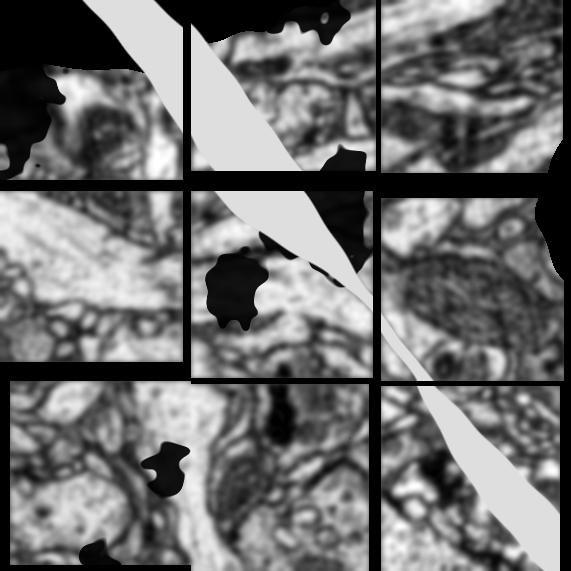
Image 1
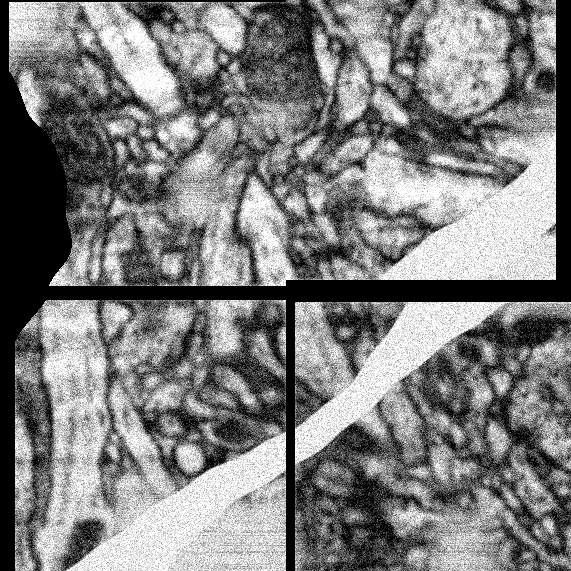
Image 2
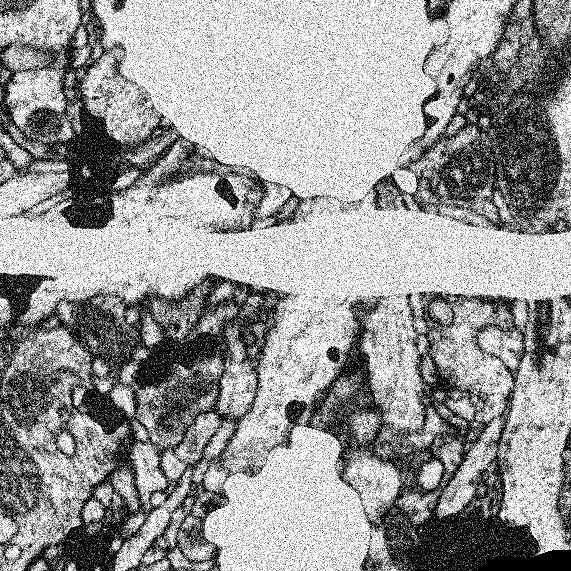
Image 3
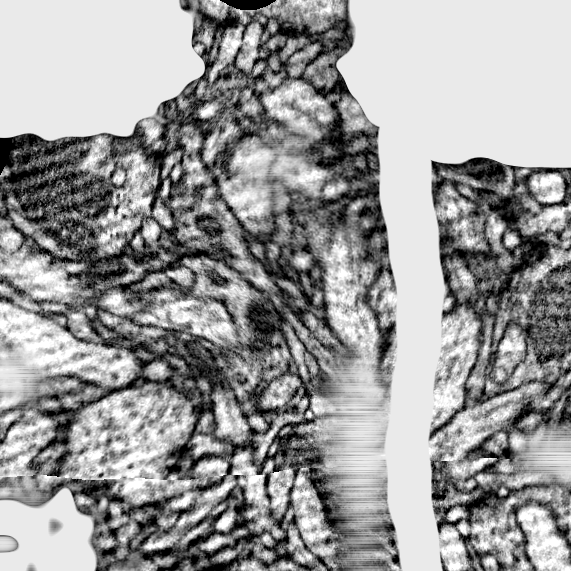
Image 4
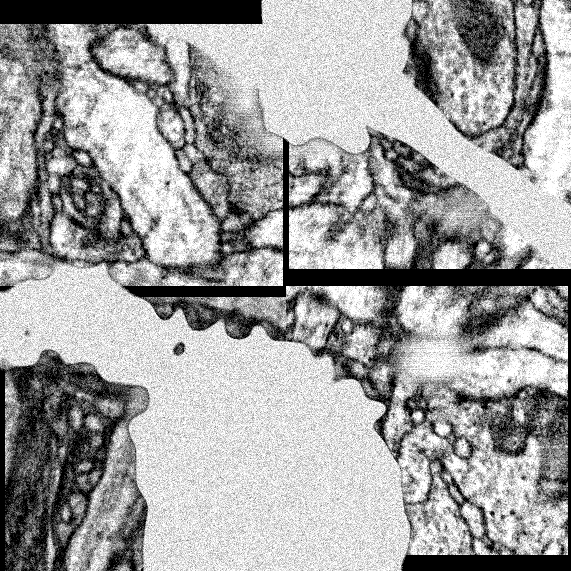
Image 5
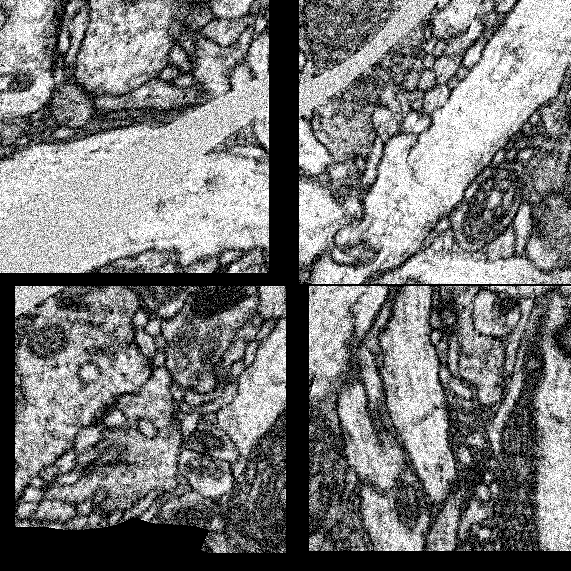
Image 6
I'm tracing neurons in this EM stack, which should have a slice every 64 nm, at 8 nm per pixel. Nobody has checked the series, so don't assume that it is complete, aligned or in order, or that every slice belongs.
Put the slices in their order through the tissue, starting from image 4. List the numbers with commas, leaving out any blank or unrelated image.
4, 2, 3, 1, 6, 5

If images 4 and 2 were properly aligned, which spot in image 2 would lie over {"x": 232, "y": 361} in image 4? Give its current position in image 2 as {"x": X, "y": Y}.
{"x": 383, "y": 145}

